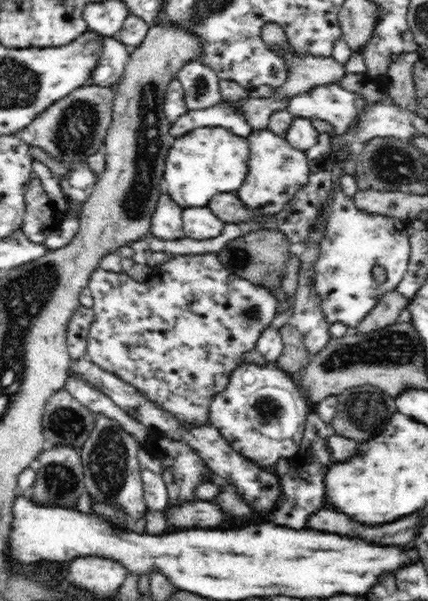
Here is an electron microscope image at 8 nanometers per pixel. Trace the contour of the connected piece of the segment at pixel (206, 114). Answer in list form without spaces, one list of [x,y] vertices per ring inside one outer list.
[[[223,101],[207,109],[187,111],[173,125],[175,127],[171,129],[171,133],[175,135],[183,135],[195,127],[219,127],[247,138],[252,130],[247,124],[247,119],[242,115],[241,108],[235,107],[232,102]]]

